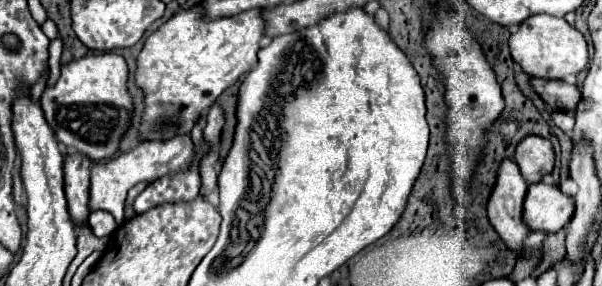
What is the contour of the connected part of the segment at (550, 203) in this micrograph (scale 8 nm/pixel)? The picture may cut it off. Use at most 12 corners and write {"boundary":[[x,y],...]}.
{"boundary":[[529,184],[523,224],[559,232],[571,218],[571,196],[559,186]]}

